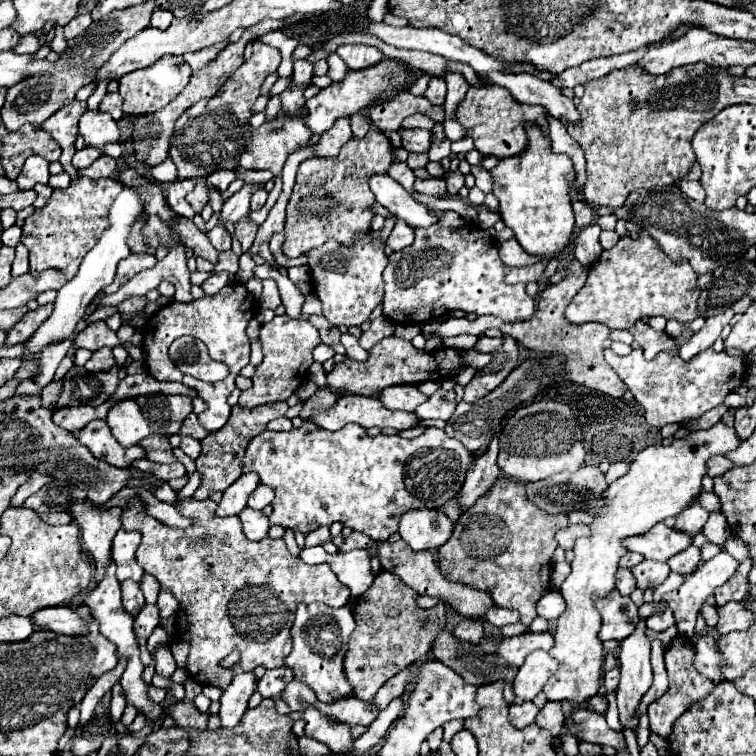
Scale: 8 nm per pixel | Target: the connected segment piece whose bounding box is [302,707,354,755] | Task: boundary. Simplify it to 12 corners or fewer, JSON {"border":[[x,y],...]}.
{"border":[[304,707],[306,735],[332,753],[346,755],[354,743],[350,727],[326,721]]}

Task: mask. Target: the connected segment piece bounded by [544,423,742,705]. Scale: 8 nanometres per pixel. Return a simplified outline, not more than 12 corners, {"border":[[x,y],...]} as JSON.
{"border":[[724,423],[646,447],[608,485],[560,587],[548,701],[600,689],[594,597],[614,589],[620,539],[682,513],[708,459],[742,439]]}

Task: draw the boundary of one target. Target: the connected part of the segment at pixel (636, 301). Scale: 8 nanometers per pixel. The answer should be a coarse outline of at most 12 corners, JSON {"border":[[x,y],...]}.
{"border":[[642,231],[602,251],[568,323],[698,317],[698,275]]}

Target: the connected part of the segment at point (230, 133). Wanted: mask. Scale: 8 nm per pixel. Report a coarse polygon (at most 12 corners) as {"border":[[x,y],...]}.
{"border":[[280,51],[252,59],[176,123],[178,179],[236,169],[252,141],[250,107]]}

